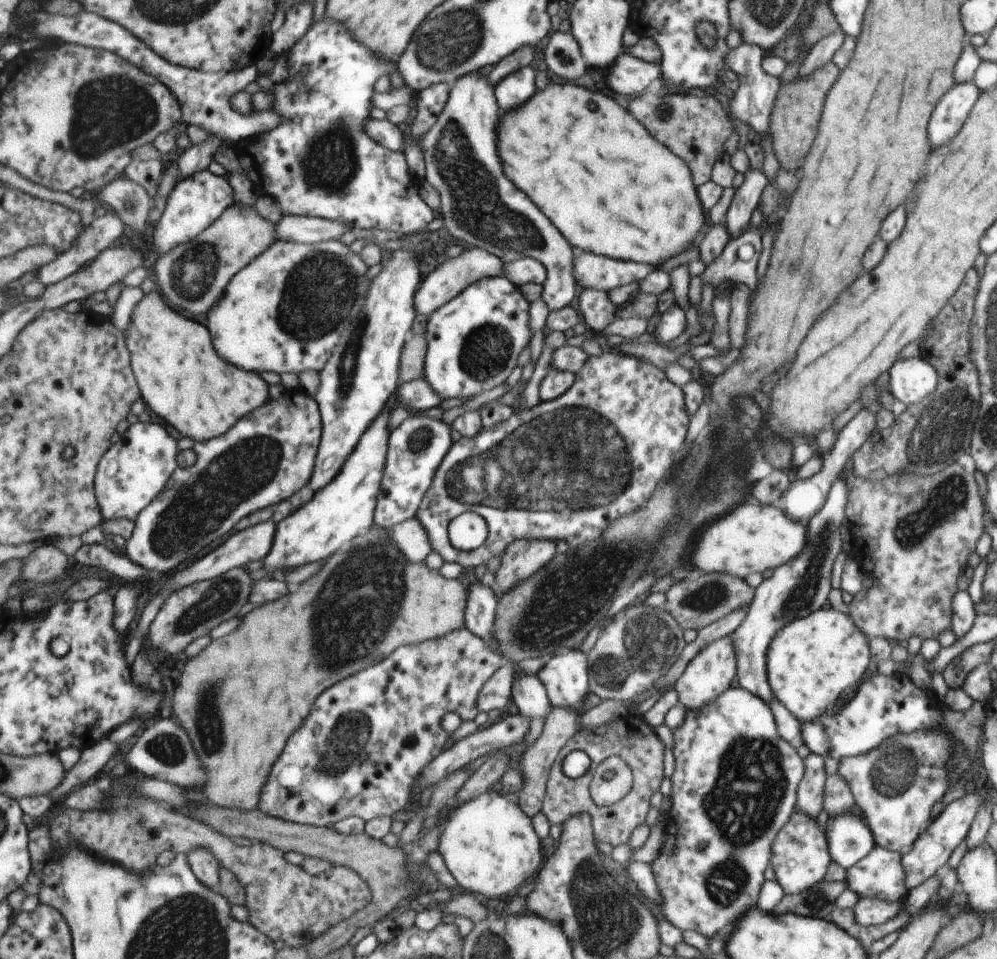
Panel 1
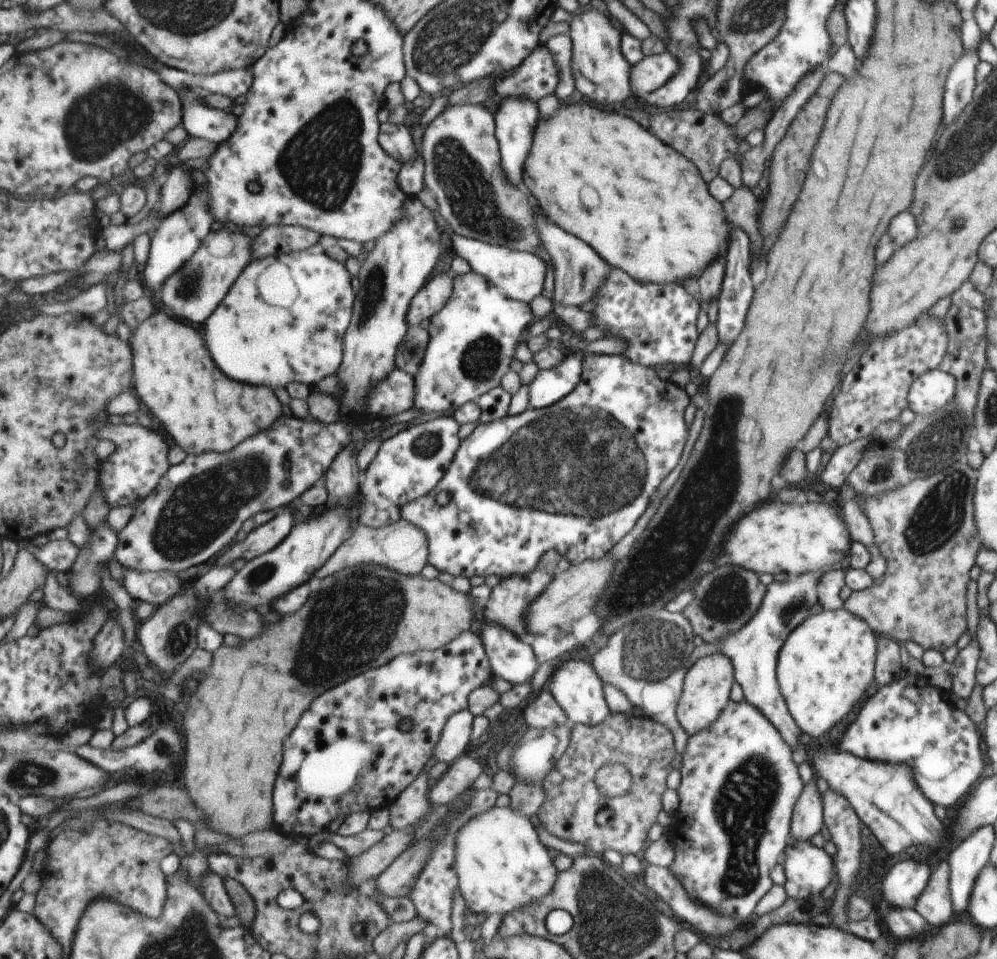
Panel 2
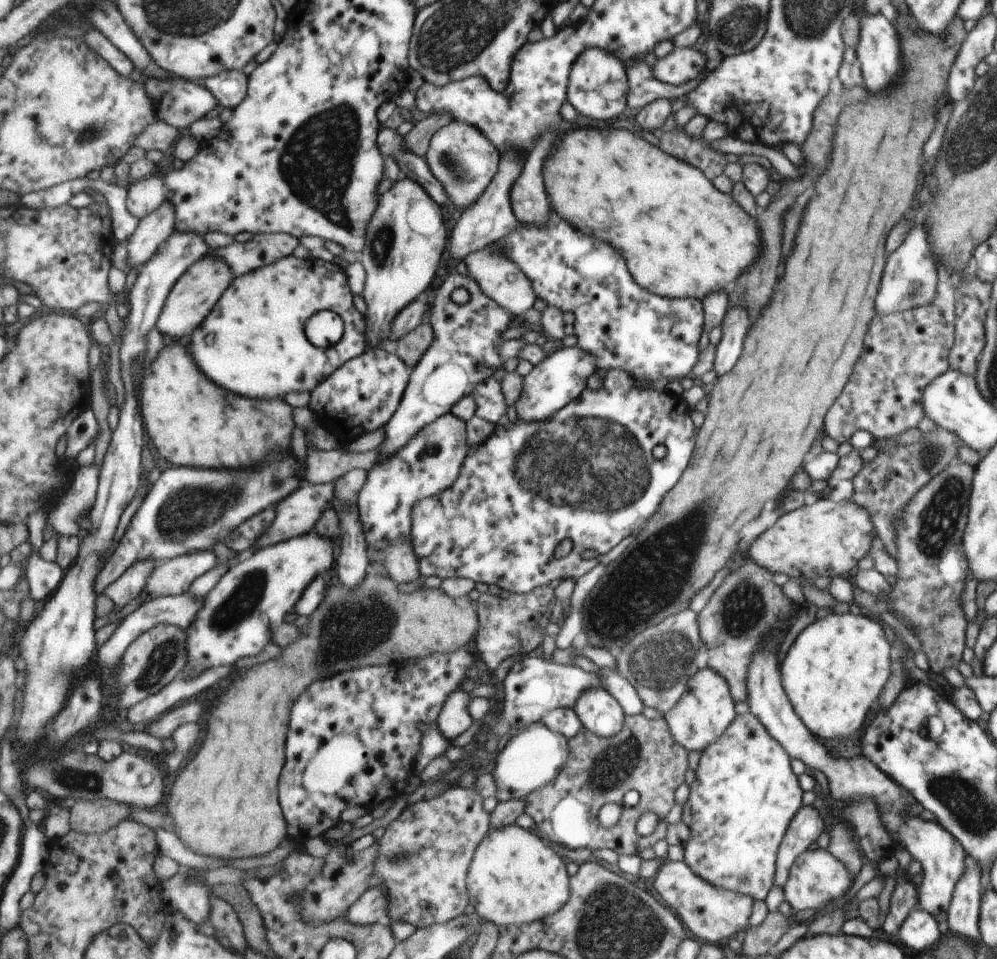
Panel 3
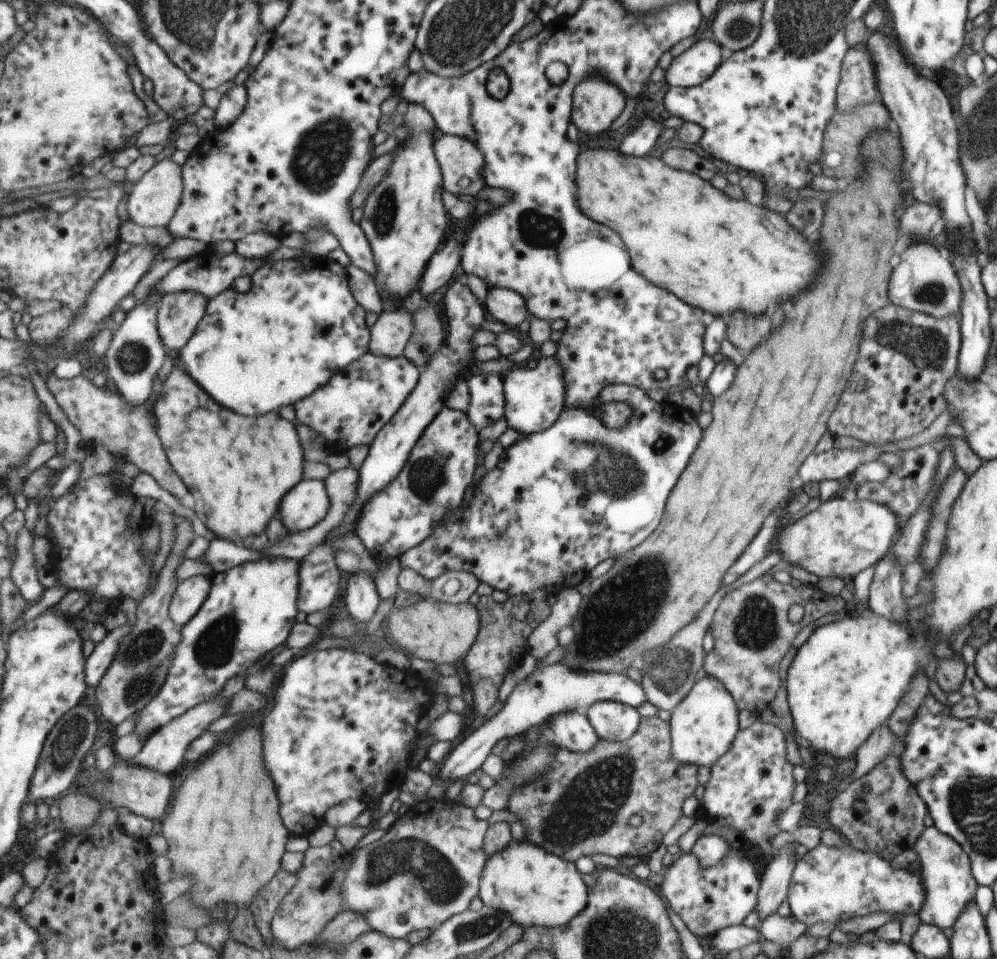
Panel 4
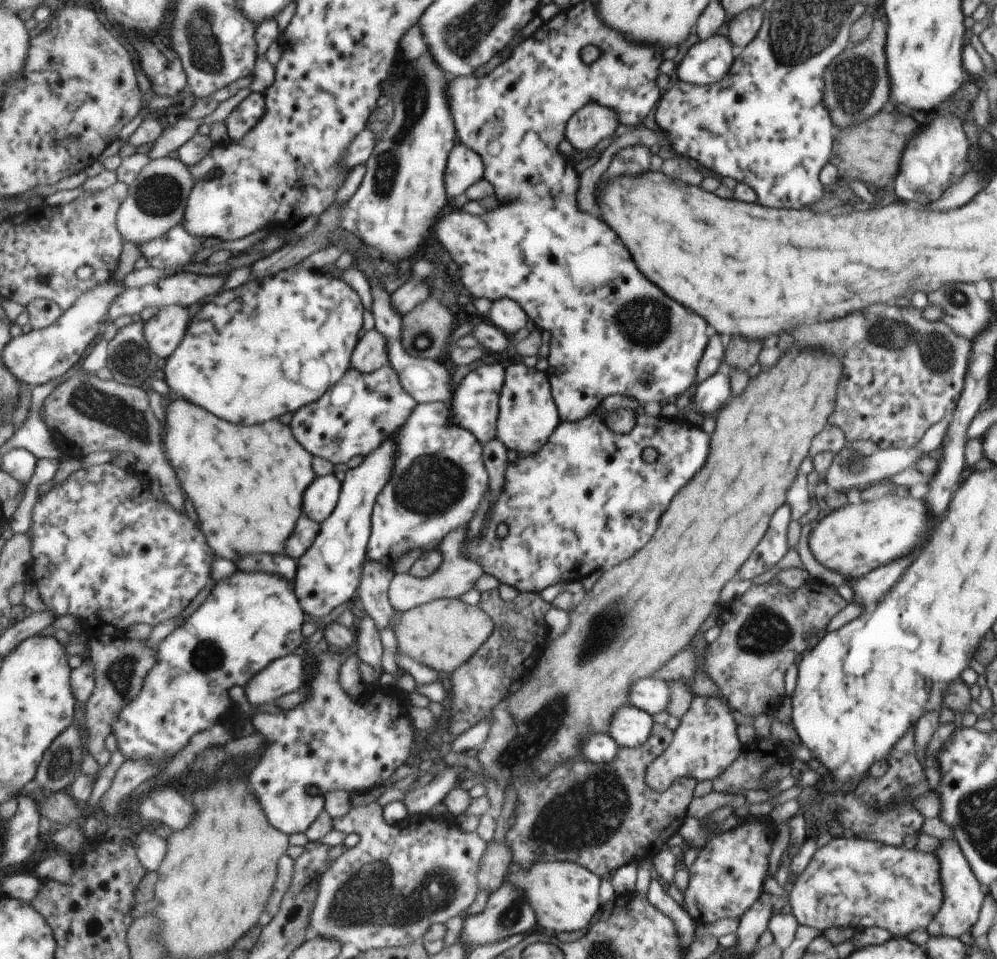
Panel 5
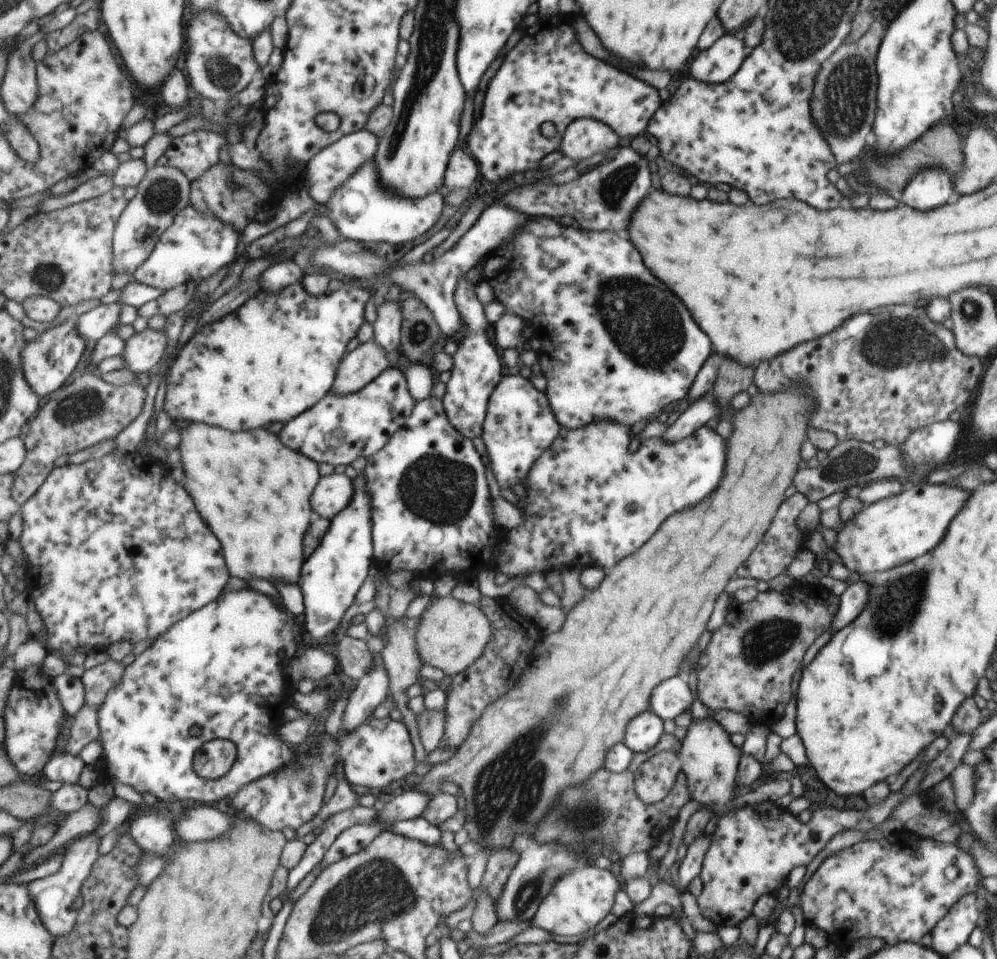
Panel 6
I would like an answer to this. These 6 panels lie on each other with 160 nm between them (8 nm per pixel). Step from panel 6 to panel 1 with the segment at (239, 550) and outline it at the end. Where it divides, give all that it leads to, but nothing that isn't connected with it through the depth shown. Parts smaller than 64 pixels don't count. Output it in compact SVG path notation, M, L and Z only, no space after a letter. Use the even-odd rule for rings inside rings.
M158 288L145 294L136 304L125 330L126 344L132 353L132 369L140 384L142 399L157 415L175 426L182 436L191 436L199 442L221 436L233 424L237 424L237 420L260 409L270 399L269 386L259 373L247 372L225 362L217 354L209 332L203 324L189 320L181 312L169 308Z

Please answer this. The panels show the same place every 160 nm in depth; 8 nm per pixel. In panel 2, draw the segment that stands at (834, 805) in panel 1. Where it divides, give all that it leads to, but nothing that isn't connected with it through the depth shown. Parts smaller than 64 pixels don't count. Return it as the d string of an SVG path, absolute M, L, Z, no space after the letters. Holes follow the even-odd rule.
M826 789L821 794L822 797L822 821L825 828L827 828L831 842L836 846L836 853L834 859L836 860L838 887L834 892L828 904L827 913L832 915L832 922L830 926L843 927L845 926L845 912L843 906L846 900L851 896L849 894L849 886L855 879L859 868L859 859L861 856L861 838L859 837L859 817L856 815L854 808L848 803L848 800L841 796L841 793L835 792L831 789Z

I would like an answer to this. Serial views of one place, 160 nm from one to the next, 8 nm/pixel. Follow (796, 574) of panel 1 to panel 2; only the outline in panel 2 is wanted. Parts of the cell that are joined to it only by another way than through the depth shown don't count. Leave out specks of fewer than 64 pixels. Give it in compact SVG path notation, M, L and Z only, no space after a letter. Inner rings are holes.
M817 569L798 575L788 575L783 581L771 581L766 586L756 614L747 623L737 630L724 634L719 640L712 643L703 641L699 646L694 646L683 661L684 668L687 670L697 659L707 656L708 653L721 653L728 656L735 669L735 680L742 688L743 699L757 707L762 715L777 728L785 742L793 748L801 732L791 718L779 692L775 678L776 658L787 635L808 617L809 610L815 606L818 600L816 586L823 573L826 572Z

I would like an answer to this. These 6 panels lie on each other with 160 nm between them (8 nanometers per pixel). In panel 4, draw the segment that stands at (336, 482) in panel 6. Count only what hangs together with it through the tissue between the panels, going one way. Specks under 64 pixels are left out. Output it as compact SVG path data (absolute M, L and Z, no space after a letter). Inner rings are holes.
M303 480L281 504L283 522L295 533L314 529L331 510L332 497L325 480Z

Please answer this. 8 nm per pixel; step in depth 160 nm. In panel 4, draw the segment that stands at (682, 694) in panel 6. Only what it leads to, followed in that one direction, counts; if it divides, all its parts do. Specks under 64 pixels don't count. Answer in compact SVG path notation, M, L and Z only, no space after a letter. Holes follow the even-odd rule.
M555 662L529 672L523 682L519 682L503 703L503 707L487 721L481 721L469 736L465 736L460 744L443 759L439 776L447 783L457 780L465 781L471 772L479 769L490 754L493 746L503 738L511 738L521 734L533 726L550 719L552 715L566 711L577 711L585 716L591 704L603 701L614 701L631 706L633 709L647 701L643 688L627 676L619 673L585 672L579 668L571 668Z

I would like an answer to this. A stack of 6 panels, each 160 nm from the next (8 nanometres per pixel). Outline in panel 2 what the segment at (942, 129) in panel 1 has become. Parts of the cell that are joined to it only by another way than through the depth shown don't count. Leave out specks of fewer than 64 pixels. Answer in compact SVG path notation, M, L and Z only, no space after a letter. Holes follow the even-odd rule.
M977 49L963 52L957 59L957 68L949 72L949 88L945 88L945 116L941 116L943 126L955 122L959 110L971 102L974 86L977 84L974 68L978 62Z

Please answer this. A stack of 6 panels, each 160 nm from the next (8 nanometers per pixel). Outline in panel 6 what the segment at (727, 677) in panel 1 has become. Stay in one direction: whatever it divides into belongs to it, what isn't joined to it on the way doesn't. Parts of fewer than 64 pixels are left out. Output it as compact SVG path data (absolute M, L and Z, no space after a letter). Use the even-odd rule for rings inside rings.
M711 714L703 720L691 720L686 729L683 740L680 740L679 752L662 751L640 765L635 777L635 792L644 804L658 802L671 790L679 772L683 772L689 800L695 800L699 808L705 806L711 814L719 816L701 862L698 876L703 888L696 898L699 914L715 928L737 926L737 922L741 922L751 910L755 896L759 898L761 894L777 892L793 866L809 867L809 860L838 832L869 830L881 824L903 798L920 794L921 778L929 764L915 770L901 790L889 792L889 796L879 804L867 802L861 810L815 810L809 821L801 824L795 822L793 816L781 814L777 810L779 806L767 800L757 804L737 803L739 790L733 788L737 788L737 762L740 762L741 752L729 742L727 732L711 718Z

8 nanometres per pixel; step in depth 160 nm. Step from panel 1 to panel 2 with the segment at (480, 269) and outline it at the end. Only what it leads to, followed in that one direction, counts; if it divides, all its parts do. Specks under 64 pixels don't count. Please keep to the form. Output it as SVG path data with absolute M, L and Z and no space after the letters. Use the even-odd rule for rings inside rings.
M450 271L449 274L436 274L416 292L408 312L410 325L418 325L421 320L430 319L445 306L454 290L454 276Z

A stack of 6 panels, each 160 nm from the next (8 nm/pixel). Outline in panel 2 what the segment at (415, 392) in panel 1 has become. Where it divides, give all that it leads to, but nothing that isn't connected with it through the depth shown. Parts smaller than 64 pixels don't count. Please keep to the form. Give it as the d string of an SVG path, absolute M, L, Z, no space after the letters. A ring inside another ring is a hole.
M396 368L384 379L372 394L370 403L362 409L363 414L391 417L414 406L414 378L408 372Z

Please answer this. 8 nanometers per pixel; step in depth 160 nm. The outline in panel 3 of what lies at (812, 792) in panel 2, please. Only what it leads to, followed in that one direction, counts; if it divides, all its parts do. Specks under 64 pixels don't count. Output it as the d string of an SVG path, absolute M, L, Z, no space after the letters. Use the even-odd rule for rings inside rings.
M812 805L801 807L792 822L787 834L780 843L776 855L776 872L774 881L781 887L788 877L791 863L804 851L817 836L824 831L824 822L820 810Z

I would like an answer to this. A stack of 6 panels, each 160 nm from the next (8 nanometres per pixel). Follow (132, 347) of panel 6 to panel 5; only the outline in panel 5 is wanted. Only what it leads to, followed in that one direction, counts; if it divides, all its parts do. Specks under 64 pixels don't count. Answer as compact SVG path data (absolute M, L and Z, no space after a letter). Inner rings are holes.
M165 306L161 313L145 323L145 340L159 358L167 360L180 348L193 319L185 306Z

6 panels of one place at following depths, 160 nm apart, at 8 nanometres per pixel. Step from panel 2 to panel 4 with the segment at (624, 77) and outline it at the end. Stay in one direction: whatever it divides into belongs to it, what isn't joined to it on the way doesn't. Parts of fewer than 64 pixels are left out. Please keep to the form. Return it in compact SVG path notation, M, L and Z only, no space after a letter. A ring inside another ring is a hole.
M591 74L573 88L571 122L587 136L606 132L623 108L623 94L601 76Z

